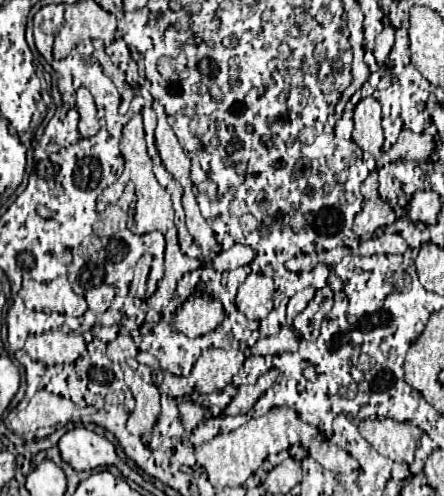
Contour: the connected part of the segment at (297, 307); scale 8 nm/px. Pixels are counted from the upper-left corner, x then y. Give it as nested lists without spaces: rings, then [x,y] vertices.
[[[312,287],[305,288],[297,292],[287,305],[287,324],[291,325],[292,320],[302,312],[309,301],[313,298],[315,289]]]

